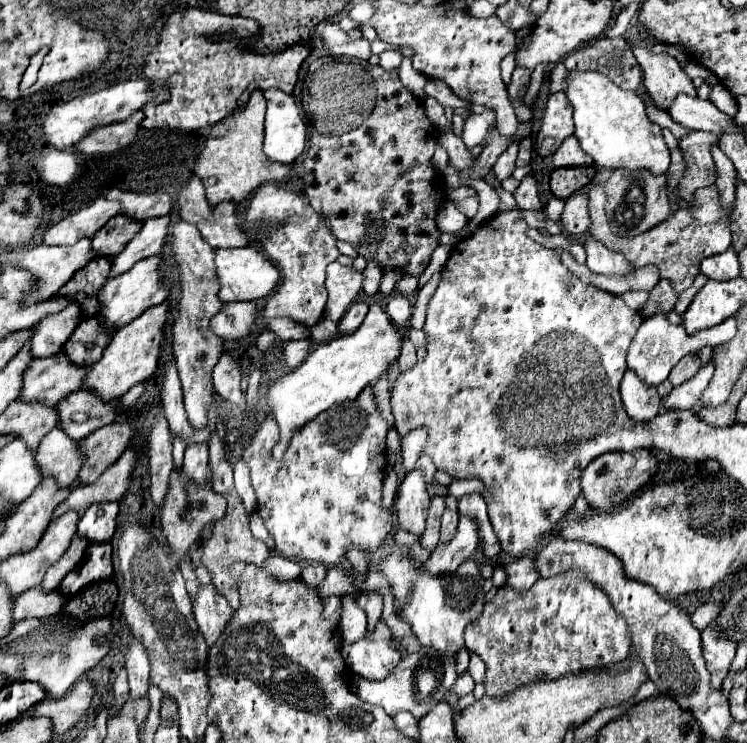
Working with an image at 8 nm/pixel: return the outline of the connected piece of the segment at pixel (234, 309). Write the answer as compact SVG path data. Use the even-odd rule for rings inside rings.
M230 302L218 312L210 326L212 332L224 340L238 340L248 338L256 332L258 320L258 304L256 302Z

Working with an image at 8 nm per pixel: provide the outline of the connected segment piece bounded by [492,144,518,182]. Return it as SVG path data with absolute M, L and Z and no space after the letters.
M512 144L506 152L502 152L500 154L500 158L496 160L496 164L492 166L492 172L494 172L494 176L496 176L496 180L506 180L506 178L510 178L512 176L512 172L514 172L514 168L516 168L516 154L518 154L518 144Z

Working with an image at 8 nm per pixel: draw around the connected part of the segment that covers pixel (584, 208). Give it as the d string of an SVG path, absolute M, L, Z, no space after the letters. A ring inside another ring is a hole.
M584 190L566 198L566 208L560 220L562 228L572 236L582 236L590 230L590 214L588 214L588 194Z

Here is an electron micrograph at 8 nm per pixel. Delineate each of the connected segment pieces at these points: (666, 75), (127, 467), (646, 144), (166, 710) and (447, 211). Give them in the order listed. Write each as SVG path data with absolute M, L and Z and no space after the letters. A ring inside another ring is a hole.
M632 40L634 56L644 70L644 86L652 102L660 110L668 110L678 94L696 96L696 88L686 72L680 68L676 58L666 54L650 54L648 46L642 46L642 40Z
M128 448L116 460L116 464L112 464L94 484L84 484L80 488L74 488L70 496L56 508L54 518L62 516L66 510L78 510L82 514L90 504L120 500L130 490L136 460L138 460L136 450Z
M572 74L568 76L568 100L574 106L574 126L582 150L592 156L596 166L612 170L650 170L664 174L670 166L670 150L664 144L662 128L648 120L642 98L636 92L622 90L604 74Z
M170 696L164 698L160 714L162 714L162 720L178 720L178 708L176 708L176 702L174 702Z
M444 204L442 210L438 212L436 222L438 222L438 228L440 228L442 232L460 234L460 230L466 226L468 218L466 218L456 206L452 206L452 204Z

